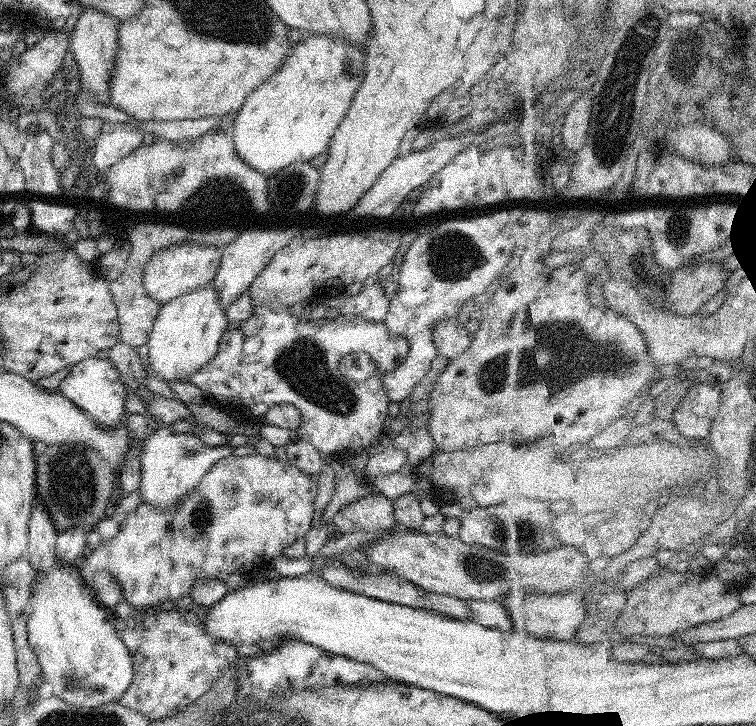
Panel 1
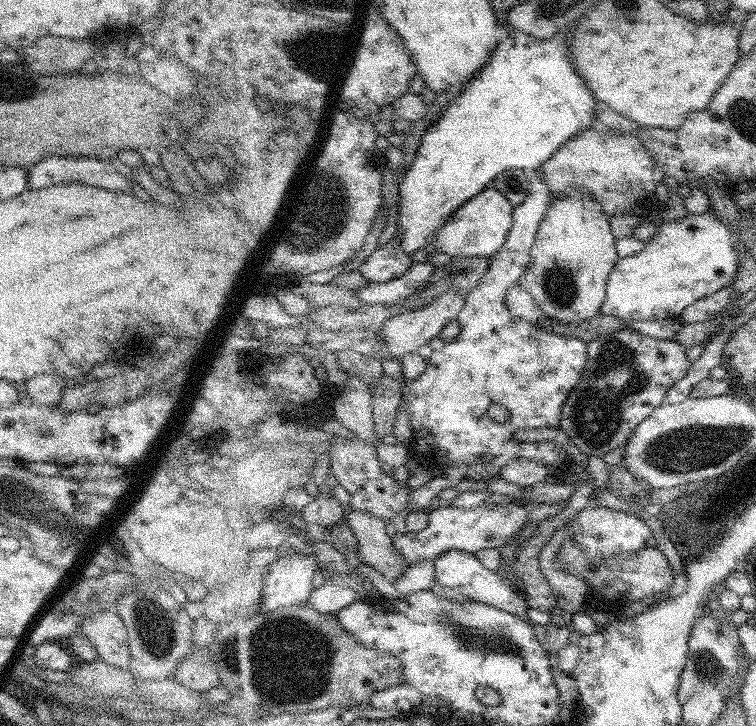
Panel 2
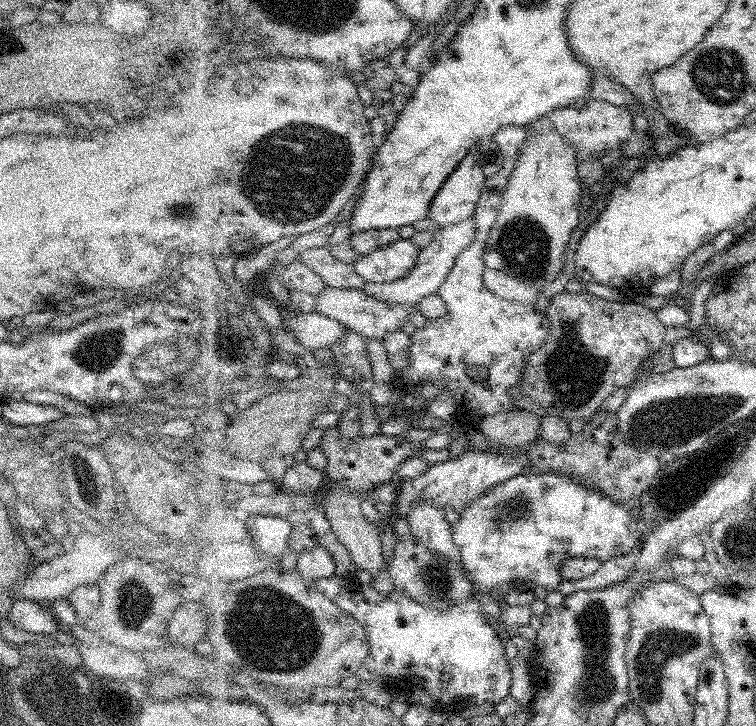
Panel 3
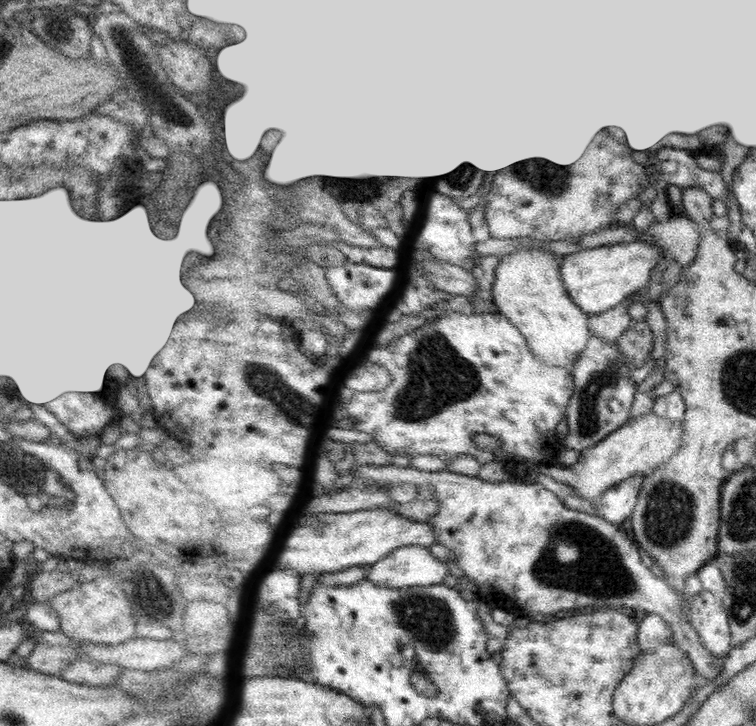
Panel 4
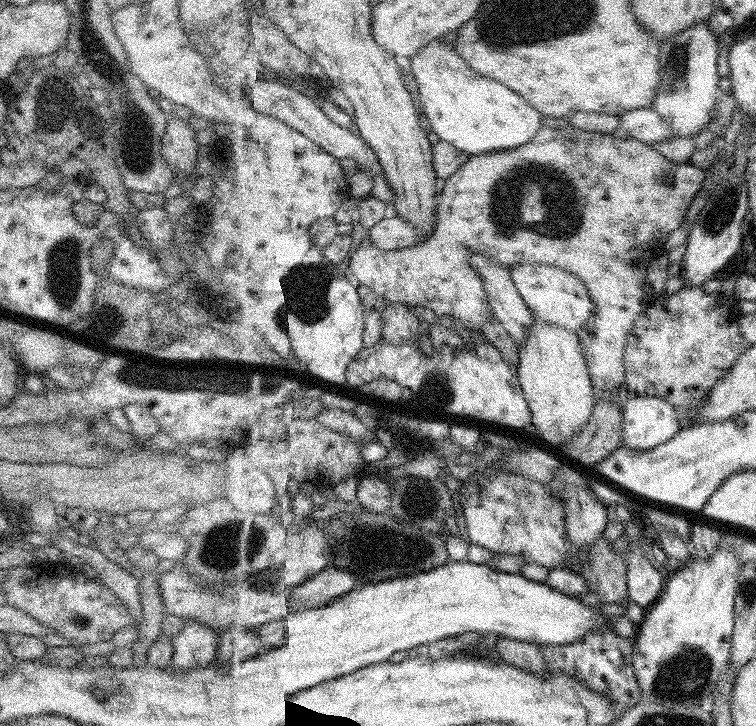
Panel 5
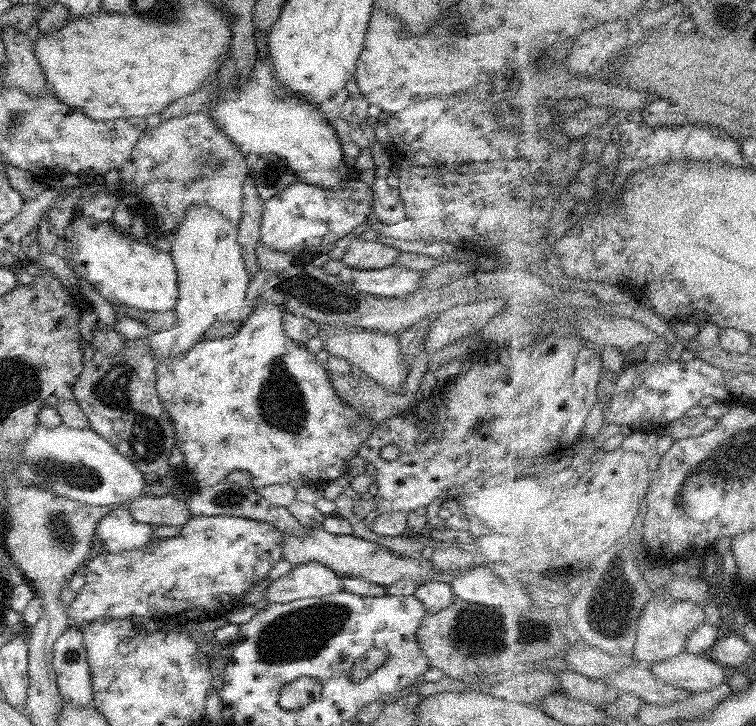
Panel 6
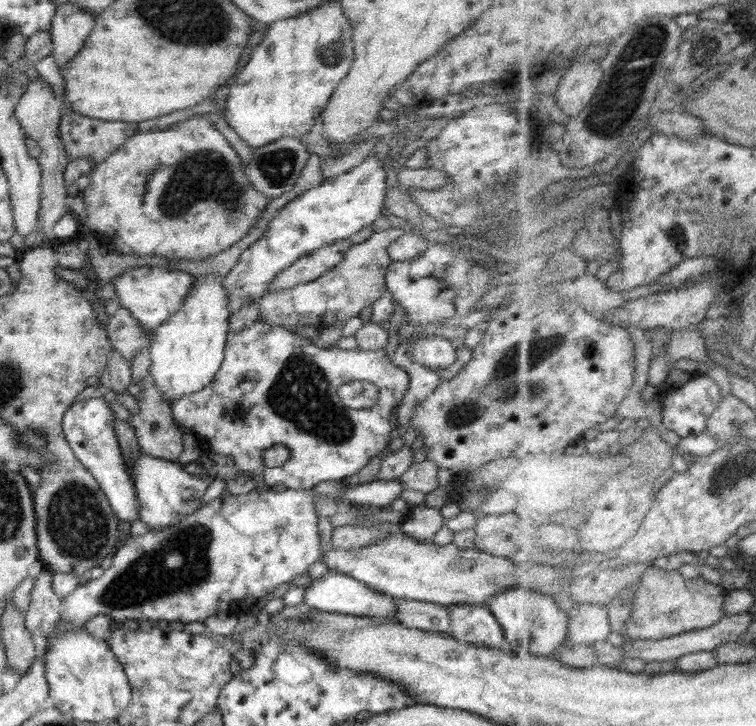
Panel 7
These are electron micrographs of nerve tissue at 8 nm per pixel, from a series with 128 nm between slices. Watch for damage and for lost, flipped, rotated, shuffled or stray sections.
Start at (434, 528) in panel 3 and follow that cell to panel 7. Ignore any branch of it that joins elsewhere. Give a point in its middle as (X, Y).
(335, 593)

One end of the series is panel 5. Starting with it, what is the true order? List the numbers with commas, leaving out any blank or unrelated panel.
5, 1, 7, 4, 6, 2, 3

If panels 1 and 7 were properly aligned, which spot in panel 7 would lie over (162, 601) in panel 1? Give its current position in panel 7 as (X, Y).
(161, 625)

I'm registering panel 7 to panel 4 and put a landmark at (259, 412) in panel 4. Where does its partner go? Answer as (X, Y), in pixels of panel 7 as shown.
(504, 408)

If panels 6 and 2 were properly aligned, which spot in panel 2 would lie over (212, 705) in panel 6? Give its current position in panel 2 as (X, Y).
(570, 704)

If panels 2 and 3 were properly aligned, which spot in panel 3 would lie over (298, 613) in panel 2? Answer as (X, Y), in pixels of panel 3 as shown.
(274, 582)

